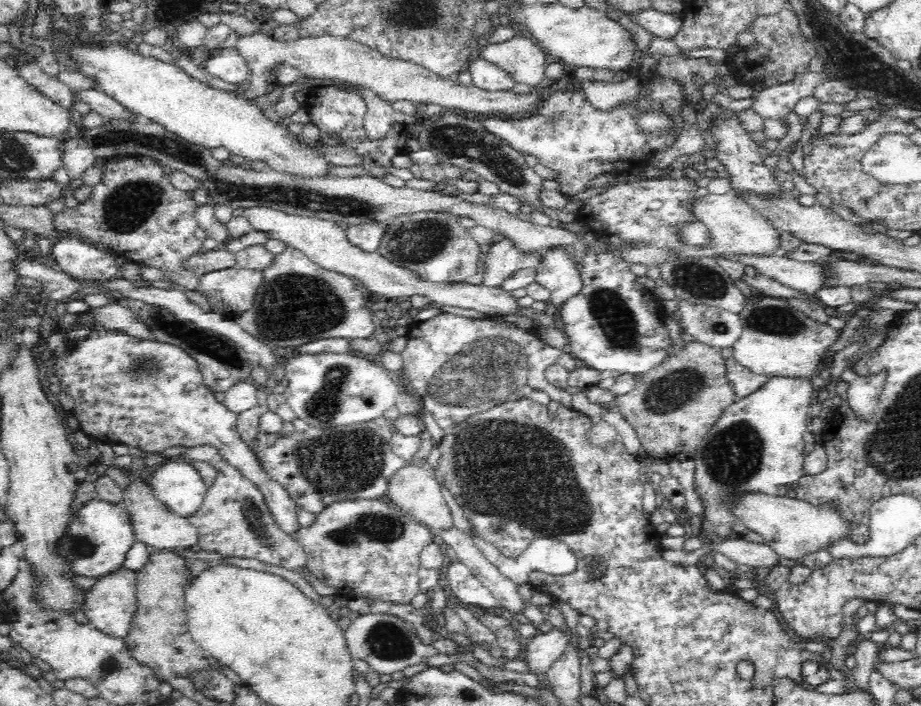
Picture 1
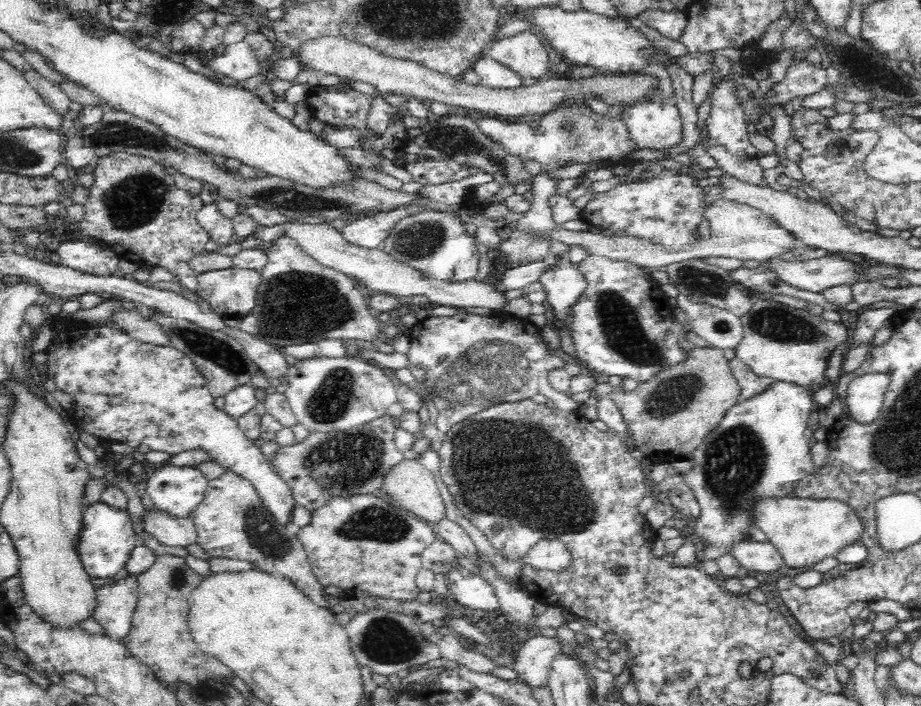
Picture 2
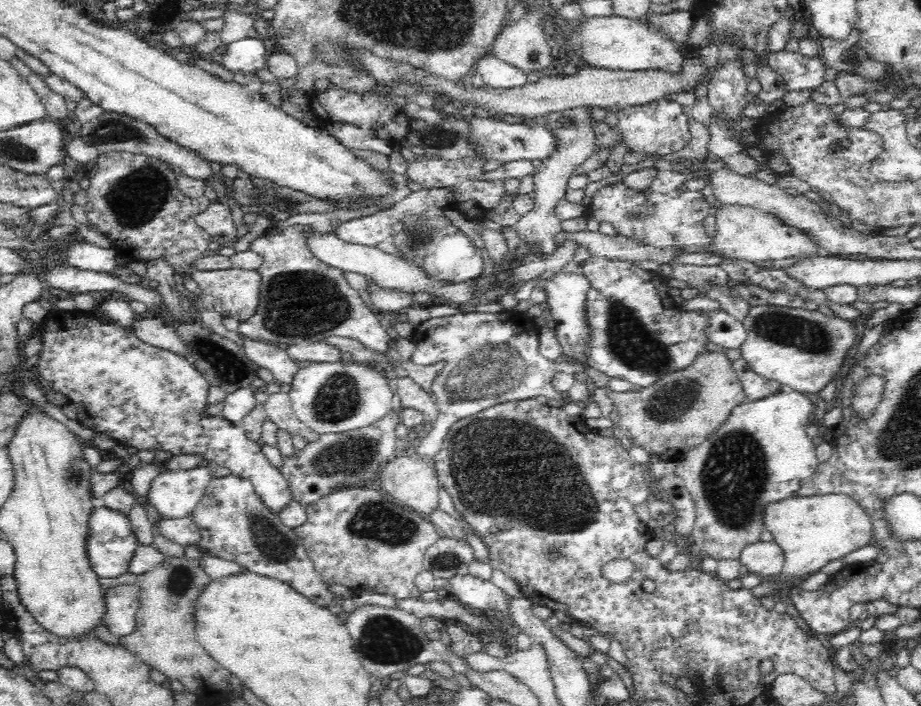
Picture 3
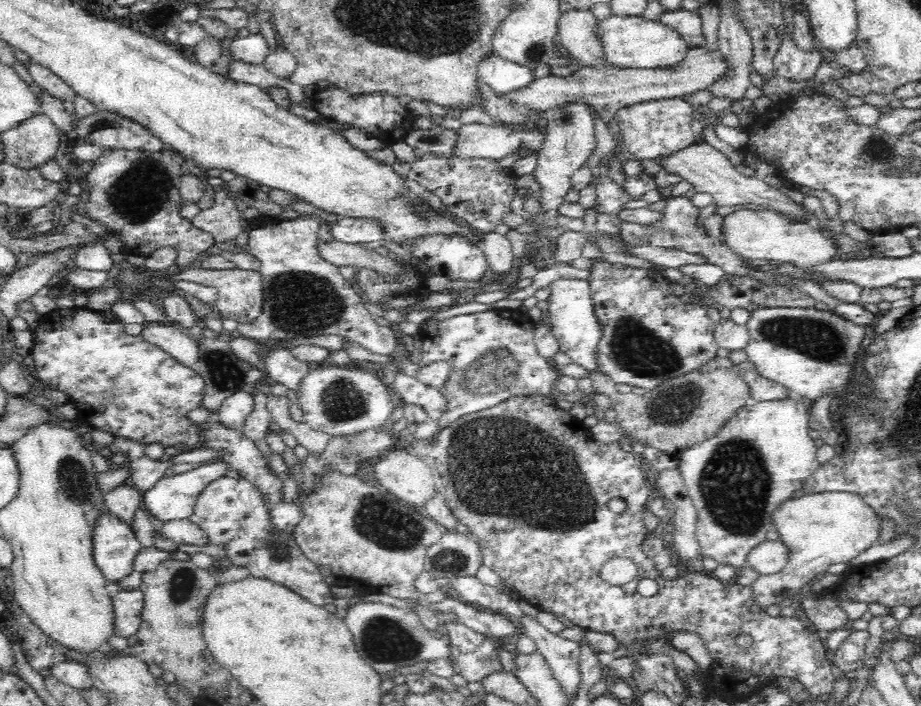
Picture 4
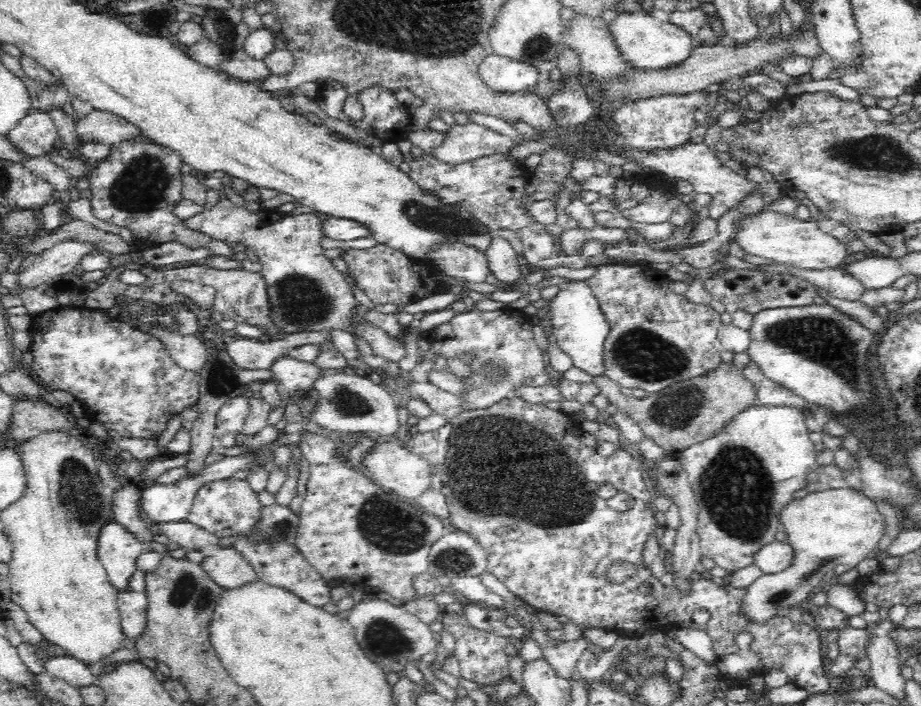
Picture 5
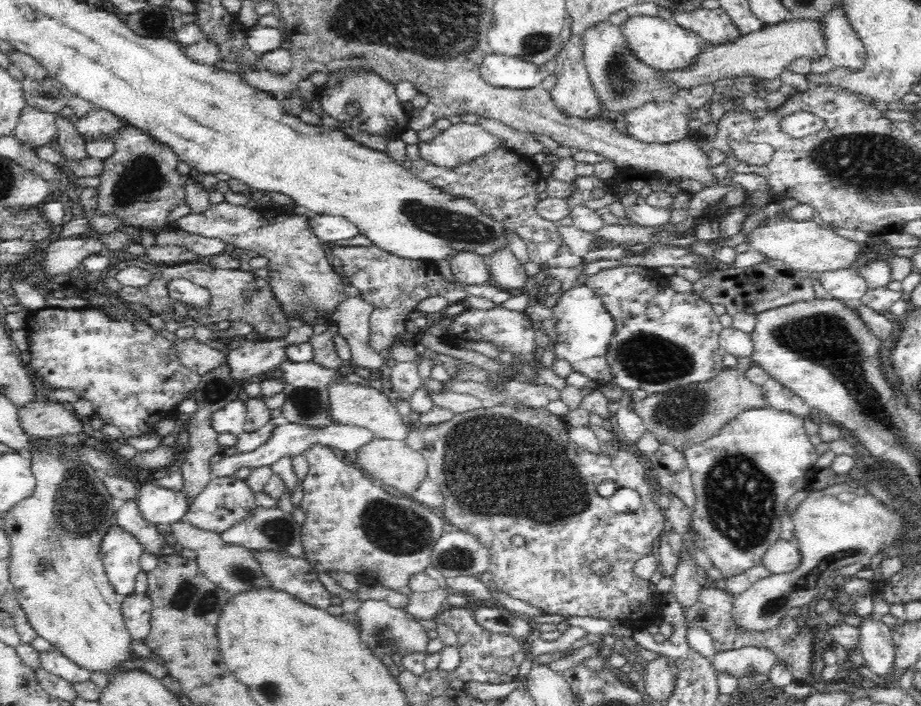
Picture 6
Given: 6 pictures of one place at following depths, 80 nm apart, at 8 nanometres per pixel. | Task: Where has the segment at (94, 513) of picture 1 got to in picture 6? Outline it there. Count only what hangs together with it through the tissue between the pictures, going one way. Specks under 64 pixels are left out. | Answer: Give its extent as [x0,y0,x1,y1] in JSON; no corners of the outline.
[99,525,144,596]

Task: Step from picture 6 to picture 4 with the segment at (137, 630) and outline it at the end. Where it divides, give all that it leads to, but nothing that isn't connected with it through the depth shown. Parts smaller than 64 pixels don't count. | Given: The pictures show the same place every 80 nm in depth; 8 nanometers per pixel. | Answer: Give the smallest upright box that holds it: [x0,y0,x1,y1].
[110,589,144,637]

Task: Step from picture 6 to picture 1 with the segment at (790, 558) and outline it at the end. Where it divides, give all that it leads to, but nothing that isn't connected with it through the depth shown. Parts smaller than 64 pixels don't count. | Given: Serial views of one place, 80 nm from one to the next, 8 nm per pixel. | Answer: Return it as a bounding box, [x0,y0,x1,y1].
[711,536,778,569]

